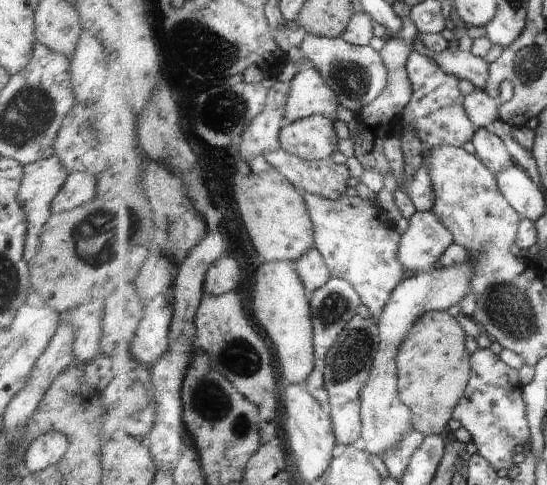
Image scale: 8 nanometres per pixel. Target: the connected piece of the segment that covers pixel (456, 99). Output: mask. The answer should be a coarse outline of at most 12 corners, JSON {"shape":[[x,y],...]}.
{"shape":[[417,50],[404,129],[426,148],[463,147],[478,127],[461,80]]}

